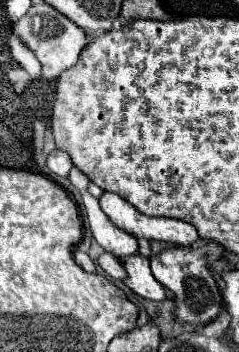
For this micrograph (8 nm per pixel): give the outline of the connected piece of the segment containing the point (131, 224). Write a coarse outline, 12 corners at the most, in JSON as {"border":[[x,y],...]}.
{"border":[[112,192],[100,206],[118,228],[136,238],[190,246],[200,238],[188,222],[148,218]]}

